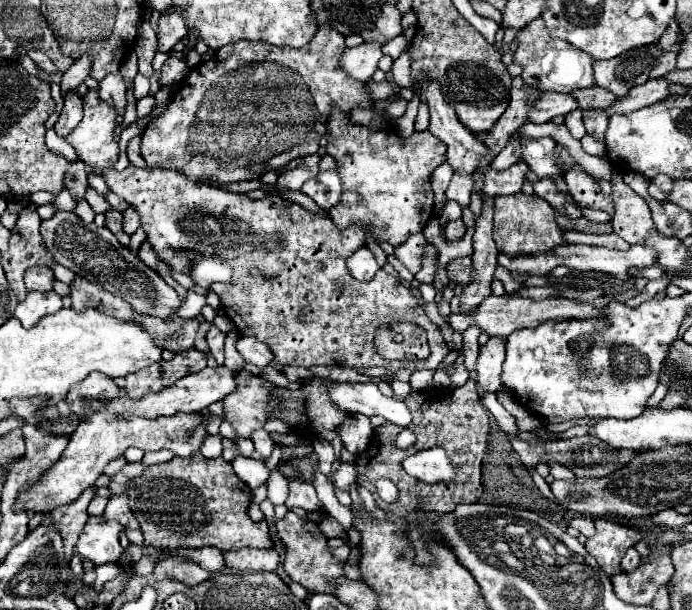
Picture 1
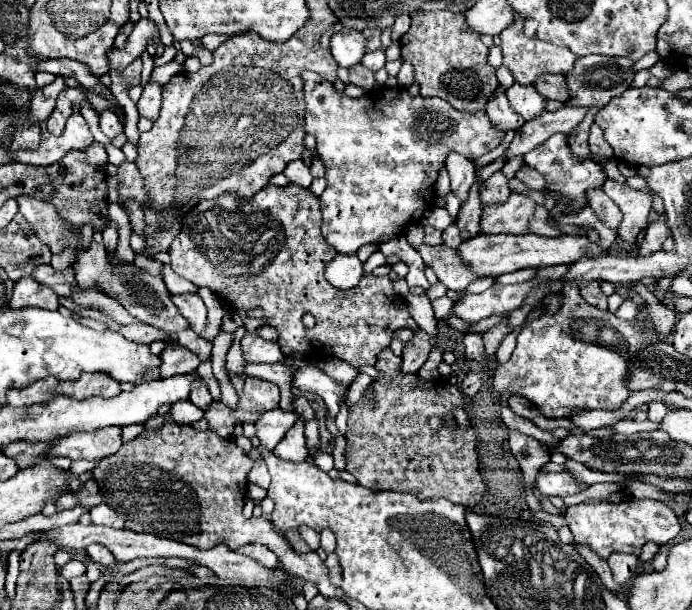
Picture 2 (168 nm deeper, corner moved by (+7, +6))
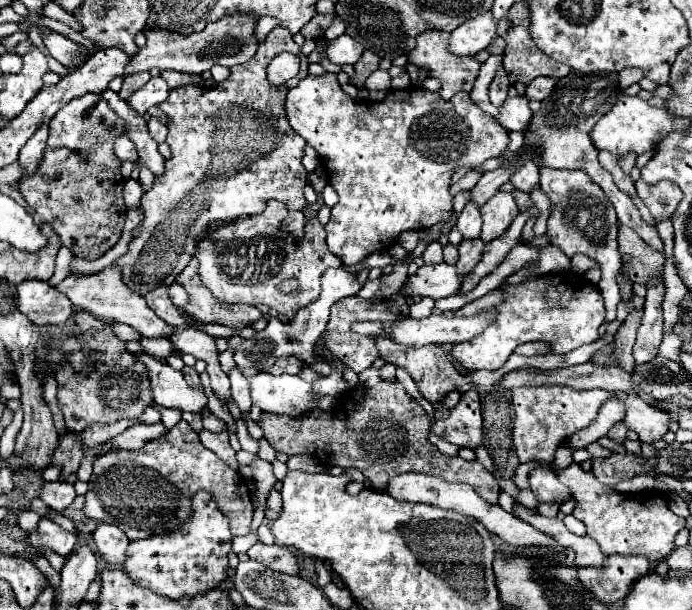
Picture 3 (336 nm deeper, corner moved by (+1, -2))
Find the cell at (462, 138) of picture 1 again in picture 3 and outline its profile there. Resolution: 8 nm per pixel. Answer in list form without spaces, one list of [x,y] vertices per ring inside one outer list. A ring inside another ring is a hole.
[[[472,202],[466,204],[466,208],[462,210],[462,214],[458,216],[456,228],[460,230],[464,240],[476,240],[480,238],[480,228],[482,228],[482,218],[480,218],[480,210],[478,206],[474,206]]]

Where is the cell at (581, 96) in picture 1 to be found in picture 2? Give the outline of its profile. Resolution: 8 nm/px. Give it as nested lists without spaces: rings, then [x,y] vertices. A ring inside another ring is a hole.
[[[544,74],[536,80],[534,86],[542,96],[546,96],[548,100],[560,100],[560,102],[568,102],[570,100],[570,92],[568,86],[564,84],[562,76],[552,76],[552,74]]]

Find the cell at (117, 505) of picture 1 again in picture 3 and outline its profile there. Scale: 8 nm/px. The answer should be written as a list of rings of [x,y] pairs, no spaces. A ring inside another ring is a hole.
[[[98,524],[94,530],[94,544],[98,548],[98,554],[110,564],[110,566],[122,566],[124,564],[124,550],[128,546],[128,538],[124,532],[112,524]]]

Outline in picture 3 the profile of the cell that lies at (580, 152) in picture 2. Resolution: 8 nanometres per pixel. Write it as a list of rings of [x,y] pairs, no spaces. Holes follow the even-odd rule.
[[[570,72],[562,80],[556,82],[554,92],[548,96],[548,100],[542,100],[542,106],[538,112],[534,112],[534,120],[530,120],[530,128],[524,132],[524,144],[534,144],[534,140],[542,140],[542,156],[538,156],[540,164],[546,164],[548,168],[558,170],[586,170],[588,176],[604,190],[604,194],[610,198],[610,202],[616,208],[620,224],[632,228],[650,248],[662,252],[664,242],[658,236],[656,226],[642,220],[638,208],[634,206],[632,198],[620,192],[612,180],[612,174],[606,172],[598,164],[598,150],[594,148],[590,140],[590,132],[594,124],[616,104],[618,96],[622,96],[622,88],[618,86],[618,74],[616,72],[600,72],[600,74],[580,74]]]

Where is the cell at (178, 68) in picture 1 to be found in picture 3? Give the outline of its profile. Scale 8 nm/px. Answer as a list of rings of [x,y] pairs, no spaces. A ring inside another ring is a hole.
[[[150,118],[150,122],[148,122],[148,132],[150,132],[150,136],[160,144],[160,142],[166,140],[168,128],[166,128],[164,124],[160,124],[156,118]]]

